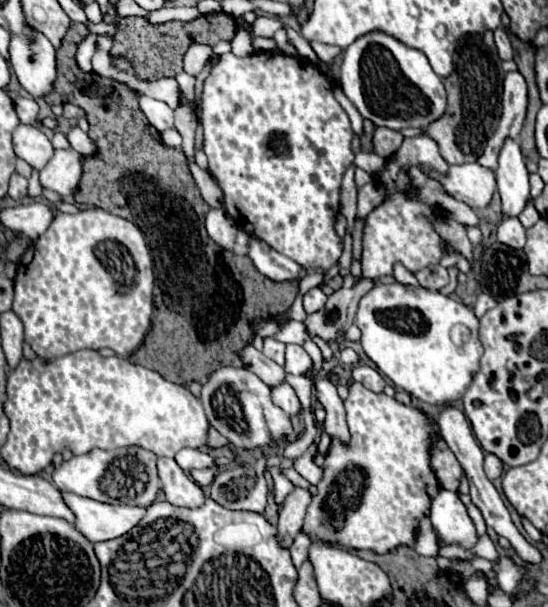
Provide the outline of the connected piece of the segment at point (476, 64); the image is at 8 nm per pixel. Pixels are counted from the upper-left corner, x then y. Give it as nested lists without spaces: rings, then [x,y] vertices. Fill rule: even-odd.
[[[467,35],[463,43],[459,43],[459,51],[455,57],[455,71],[445,79],[447,89],[447,111],[445,115],[431,123],[425,133],[439,143],[441,155],[449,165],[475,163],[487,145],[489,135],[499,125],[501,117],[501,95],[503,95],[503,77],[501,59],[495,51],[491,51],[481,39]]]

